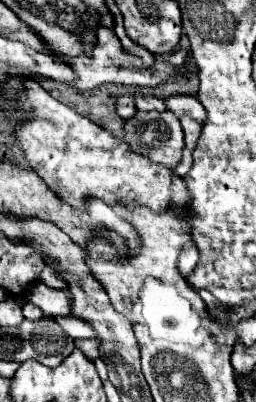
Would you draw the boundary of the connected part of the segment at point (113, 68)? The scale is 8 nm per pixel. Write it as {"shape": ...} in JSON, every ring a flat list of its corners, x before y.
{"shape":[[98,28,96,30,96,44,92,48,92,54,80,54,80,56,60,56,58,58,72,66,74,74,76,74,76,80,72,80,72,86,78,88,80,92,86,92,86,90,92,90,104,82,116,82,116,84,134,84,134,86,158,86,162,82,166,82,168,76,174,76,174,74,180,74,184,72,184,68,174,68,170,64,166,64,164,60,156,60,156,64,152,68,144,68,144,62,128,52,122,50,120,46,120,40,116,38,116,34,108,28]]}

